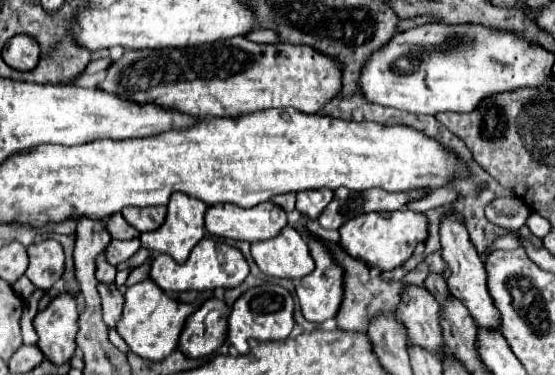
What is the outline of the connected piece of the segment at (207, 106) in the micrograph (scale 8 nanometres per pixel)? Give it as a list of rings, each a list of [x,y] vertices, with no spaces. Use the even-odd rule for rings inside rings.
[[[235,37],[219,43],[187,47],[187,49],[159,49],[159,51],[129,51],[109,67],[101,89],[115,93],[121,99],[137,103],[157,103],[175,107],[183,113],[211,119],[211,117],[241,117],[255,111],[293,107],[303,113],[319,113],[341,91],[341,63],[327,53],[319,53],[309,45],[259,45],[245,37]]]

